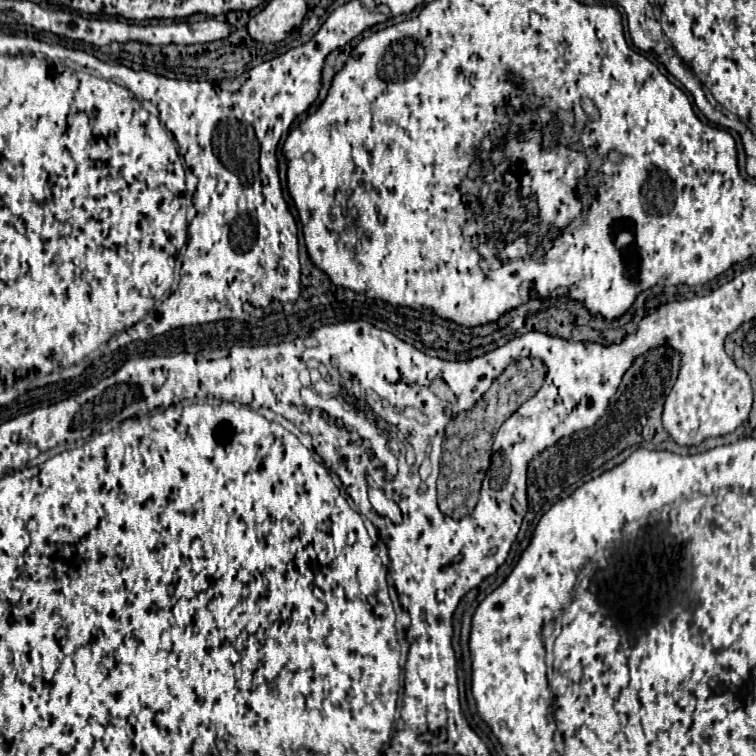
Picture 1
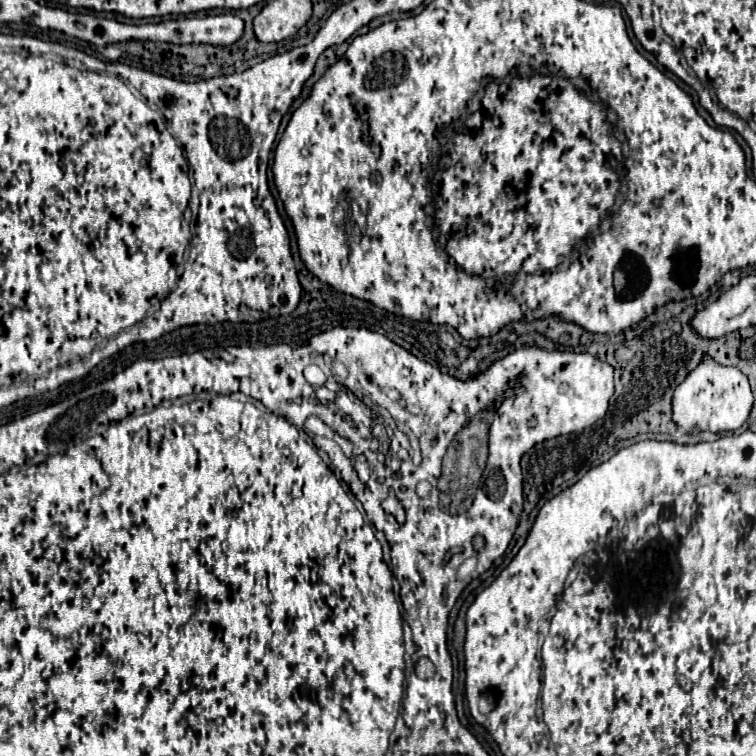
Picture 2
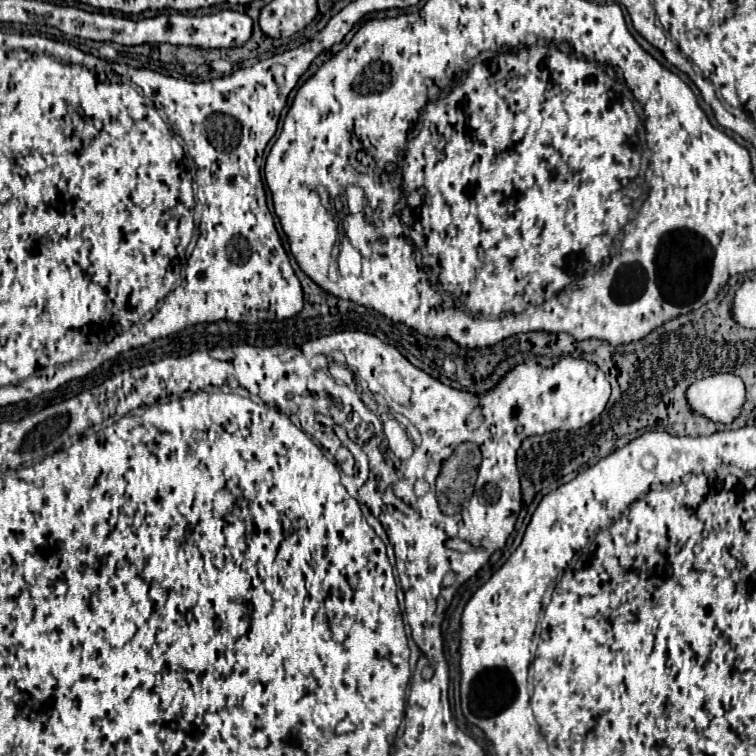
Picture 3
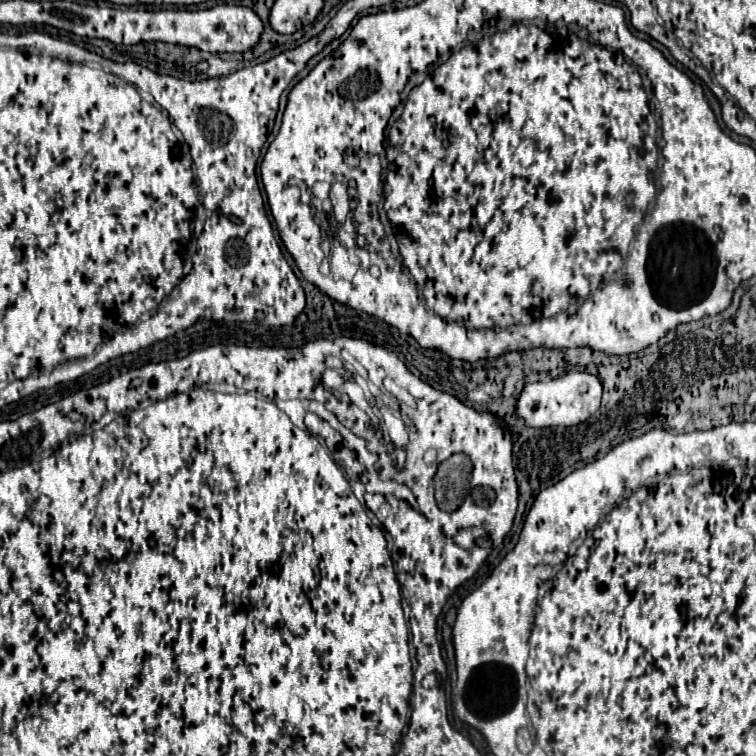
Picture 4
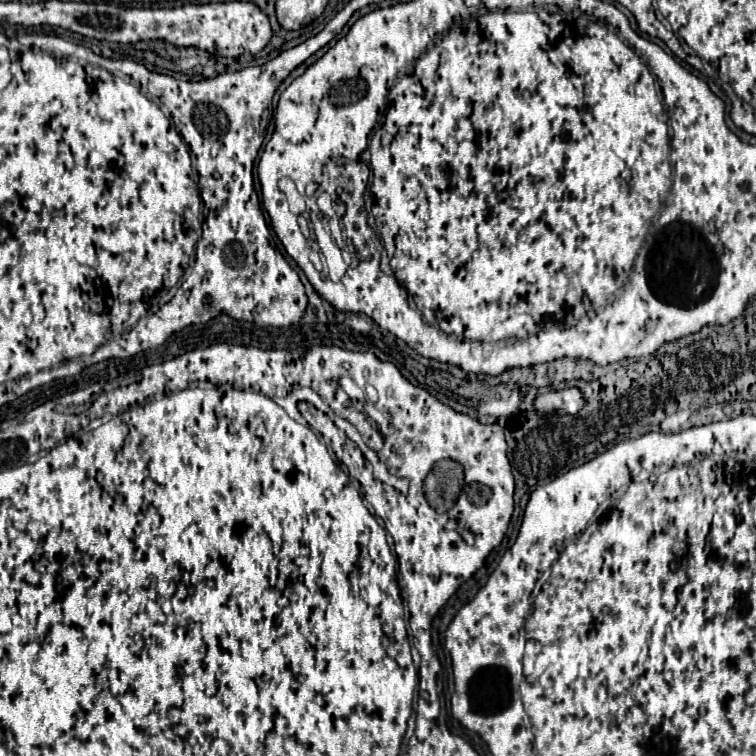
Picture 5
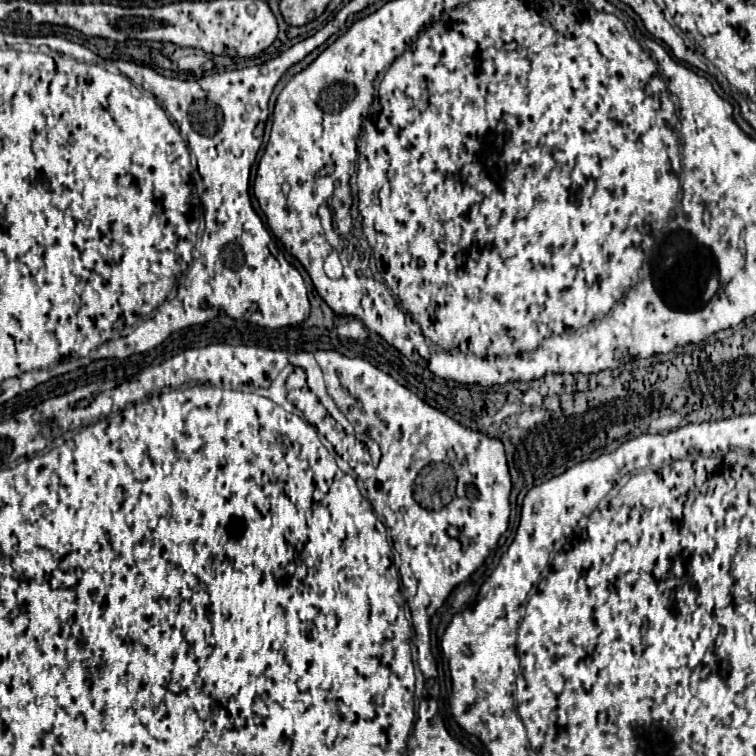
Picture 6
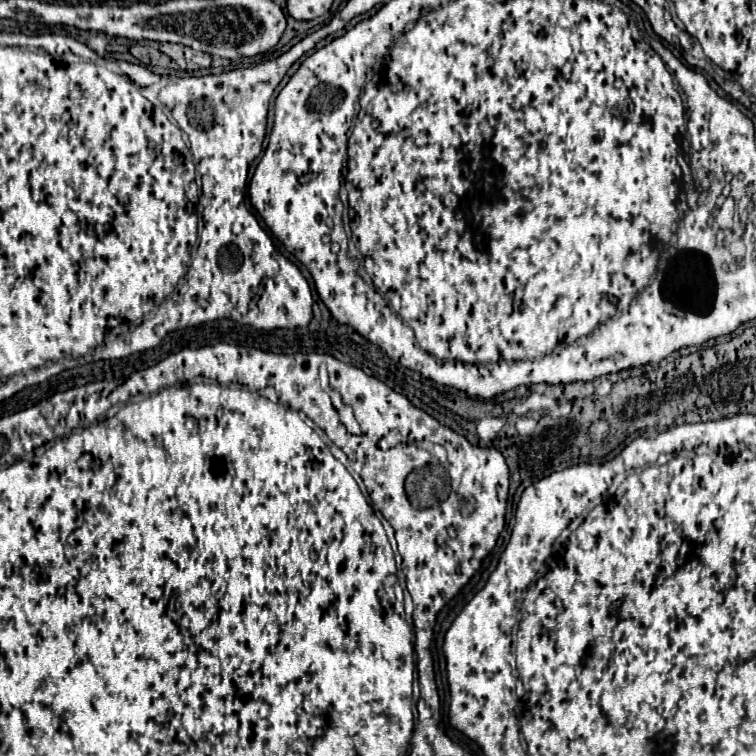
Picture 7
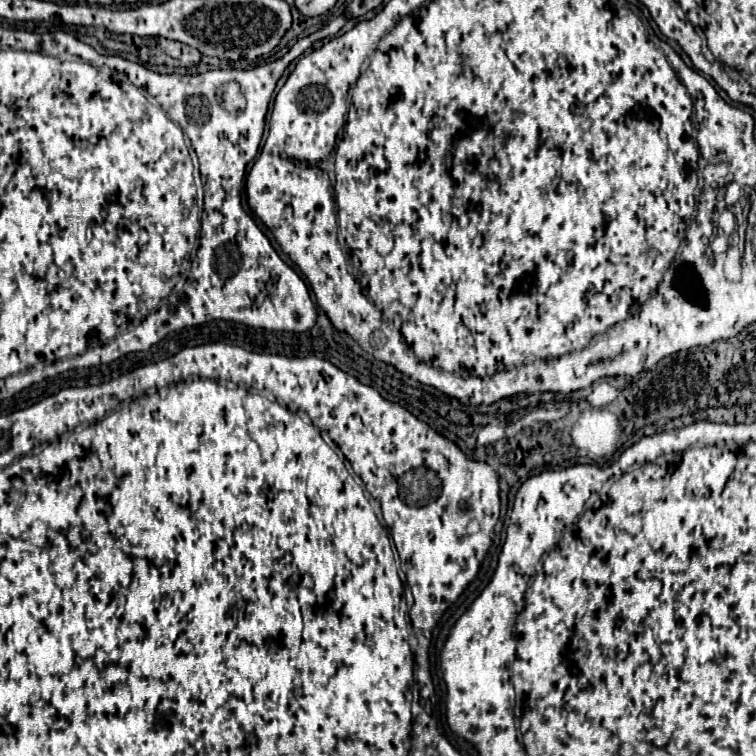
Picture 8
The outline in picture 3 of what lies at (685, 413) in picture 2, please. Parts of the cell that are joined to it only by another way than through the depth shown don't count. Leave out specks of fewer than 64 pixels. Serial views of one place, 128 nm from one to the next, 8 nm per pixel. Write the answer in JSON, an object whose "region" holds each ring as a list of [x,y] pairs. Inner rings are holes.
{"region":[[[714,374],[698,380],[686,390],[686,396],[696,414],[722,424],[736,420],[746,402],[744,382],[734,374]]]}

